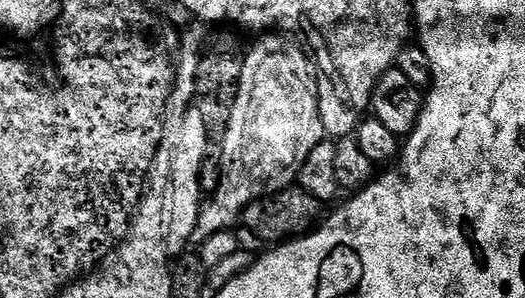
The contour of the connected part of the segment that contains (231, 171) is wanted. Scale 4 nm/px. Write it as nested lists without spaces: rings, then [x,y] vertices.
[[[263,35],[251,50],[246,50],[243,69],[239,72],[229,110],[231,118],[227,121],[227,134],[221,137],[223,154],[220,186],[199,210],[197,227],[191,236],[192,242],[201,243],[226,229],[234,230],[240,224],[243,213],[254,201],[292,188],[298,182],[301,167],[305,167],[305,159],[309,159],[309,151],[313,151],[313,147],[317,147],[325,139],[319,110],[316,64],[298,40],[290,41],[289,38],[291,37],[287,35]]]

